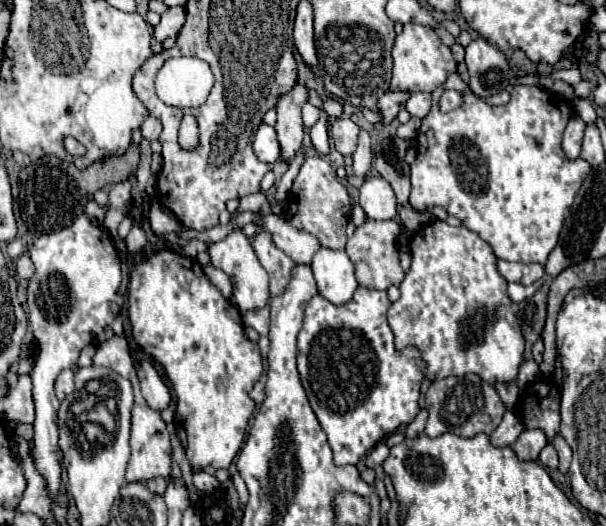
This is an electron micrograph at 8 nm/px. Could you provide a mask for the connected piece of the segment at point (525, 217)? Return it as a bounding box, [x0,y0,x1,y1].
[410,73,590,263]

